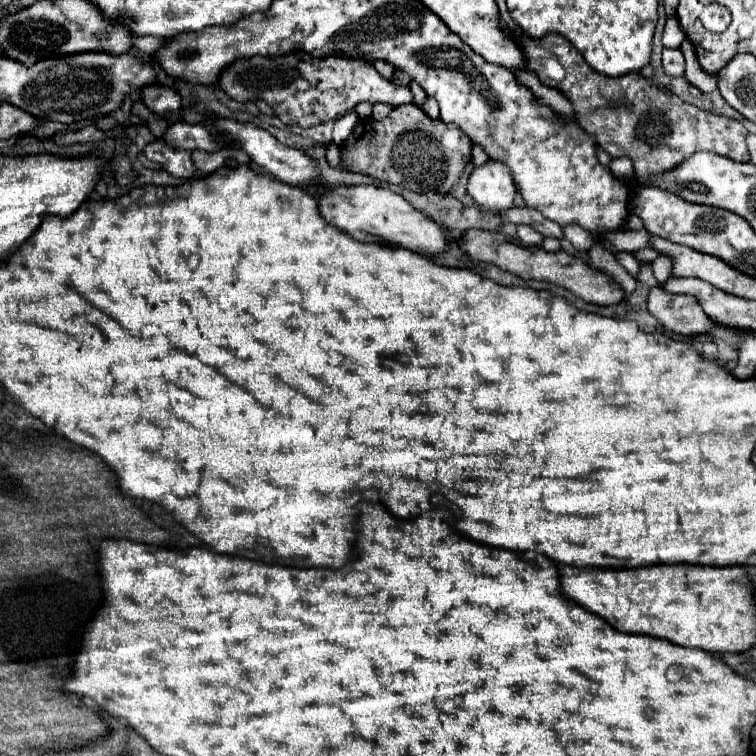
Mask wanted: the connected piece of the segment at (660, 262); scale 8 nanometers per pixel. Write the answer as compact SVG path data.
M666 255L656 257L652 261L652 271L654 271L656 281L662 285L672 275L672 257L666 257Z

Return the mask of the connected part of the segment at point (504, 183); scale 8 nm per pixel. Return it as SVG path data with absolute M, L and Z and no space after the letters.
M488 161L472 171L468 179L468 195L480 205L482 211L500 215L514 207L516 185L510 169L504 163Z

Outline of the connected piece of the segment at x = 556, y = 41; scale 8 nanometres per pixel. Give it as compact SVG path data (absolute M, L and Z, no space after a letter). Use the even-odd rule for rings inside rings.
M546 35L544 39L530 39L530 37L524 37L520 39L520 47L524 49L524 55L526 55L526 63L528 63L528 69L536 71L536 75L540 77L542 83L548 83L552 87L556 87L560 93L564 93L572 105L574 105L574 113L576 113L576 119L580 121L582 129L586 133L592 133L596 137L596 143L600 149L604 149L610 157L630 157L632 163L634 163L634 171L636 171L636 179L640 183L656 177L656 175L662 175L664 171L668 169L676 169L680 163L684 163L684 159L688 159L692 153L700 153L700 151L710 151L710 153L716 153L716 155L724 155L728 159L734 159L734 161L740 161L740 163L746 163L750 161L750 155L748 155L748 147L746 147L746 127L736 121L736 119L730 119L730 117L720 117L720 115L714 115L714 113L706 113L686 101L682 101L678 95L674 93L666 93L658 87L644 87L644 81L636 81L636 75L624 75L624 77L606 77L606 75L600 75L598 71L594 71L586 61L584 57L580 55L580 51L576 51L566 39L562 39L560 35ZM546 59L558 59L558 63L564 67L566 71L566 77L556 83L556 81L550 81L546 77L546 69L544 69L544 61Z

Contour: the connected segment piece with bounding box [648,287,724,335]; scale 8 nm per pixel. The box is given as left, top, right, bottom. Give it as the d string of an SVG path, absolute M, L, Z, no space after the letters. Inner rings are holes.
M662 287L650 289L650 295L648 295L648 311L650 311L668 331L680 333L680 335L704 335L704 333L714 331L716 327L724 327L724 325L718 325L716 321L708 319L706 313L702 311L702 307L696 303L696 299L692 299L690 295L672 295L672 293L664 291Z

